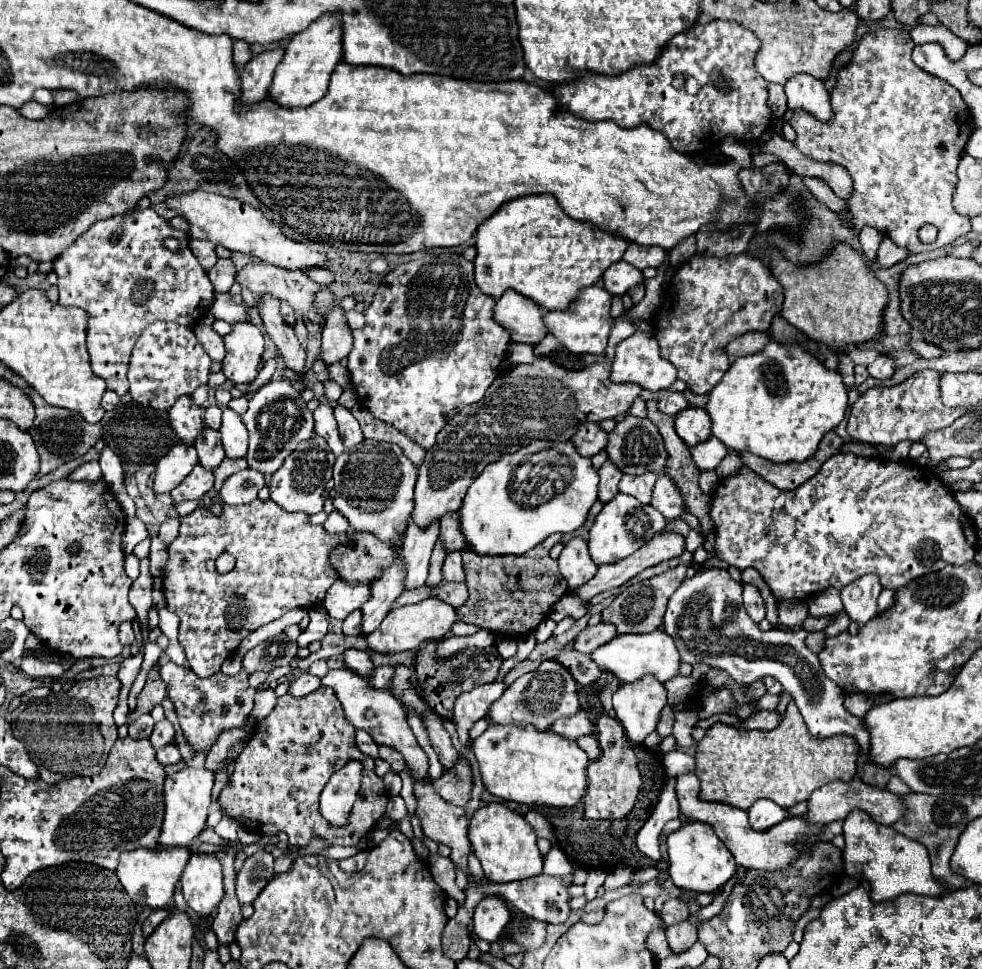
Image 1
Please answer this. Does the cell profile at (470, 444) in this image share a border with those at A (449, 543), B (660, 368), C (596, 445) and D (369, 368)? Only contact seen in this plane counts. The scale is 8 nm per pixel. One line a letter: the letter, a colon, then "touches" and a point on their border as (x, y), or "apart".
A: touches (447, 515)
B: touches (613, 360)
C: touches (580, 425)
D: touches (460, 411)

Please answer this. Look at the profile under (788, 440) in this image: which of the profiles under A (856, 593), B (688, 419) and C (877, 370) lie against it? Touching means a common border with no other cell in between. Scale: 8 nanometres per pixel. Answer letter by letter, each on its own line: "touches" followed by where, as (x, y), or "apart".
A: apart
B: touches (709, 419)
C: apart

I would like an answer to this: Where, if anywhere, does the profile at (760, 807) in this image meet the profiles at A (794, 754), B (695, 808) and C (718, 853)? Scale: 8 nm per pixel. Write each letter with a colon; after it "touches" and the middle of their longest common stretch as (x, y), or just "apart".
A: touches (767, 799)
B: touches (756, 829)
C: apart

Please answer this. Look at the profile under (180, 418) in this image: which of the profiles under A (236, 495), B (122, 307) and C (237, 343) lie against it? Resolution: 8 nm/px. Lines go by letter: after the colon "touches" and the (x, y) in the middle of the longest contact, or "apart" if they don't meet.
A: apart
B: apart
C: apart

